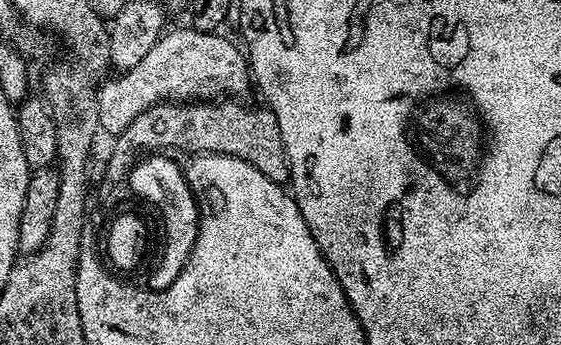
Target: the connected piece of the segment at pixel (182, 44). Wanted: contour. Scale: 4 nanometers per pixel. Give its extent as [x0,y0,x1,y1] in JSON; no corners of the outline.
[97,26,251,134]

